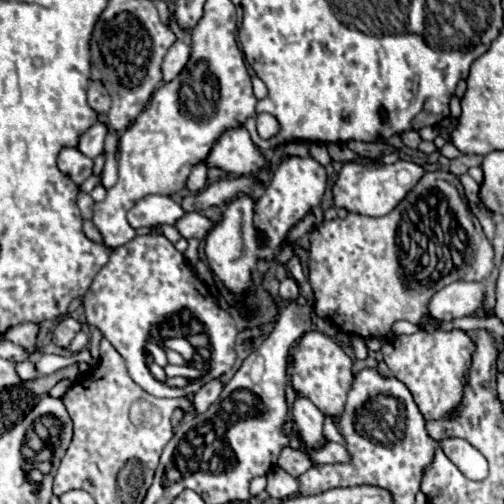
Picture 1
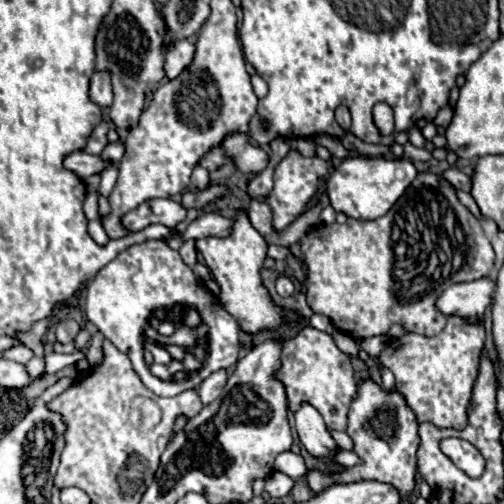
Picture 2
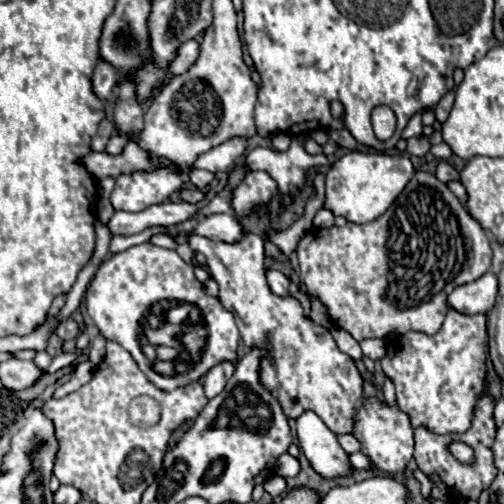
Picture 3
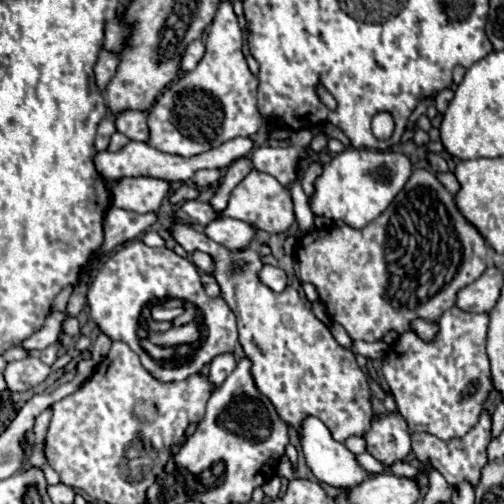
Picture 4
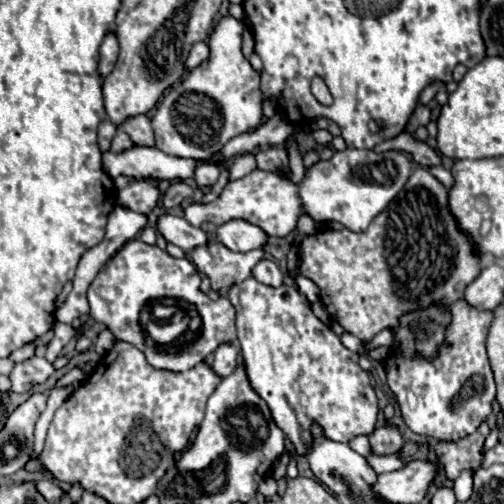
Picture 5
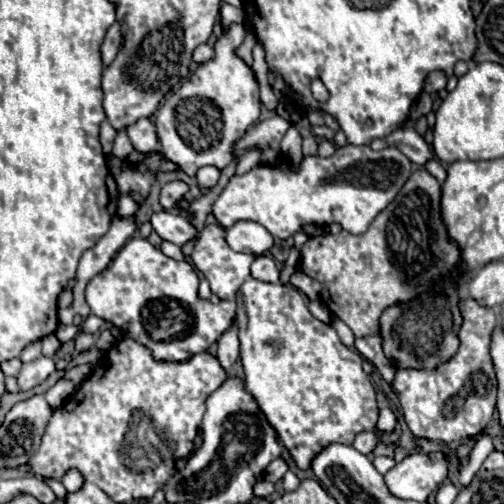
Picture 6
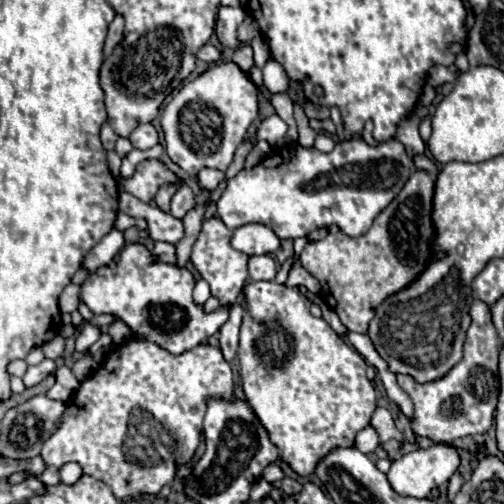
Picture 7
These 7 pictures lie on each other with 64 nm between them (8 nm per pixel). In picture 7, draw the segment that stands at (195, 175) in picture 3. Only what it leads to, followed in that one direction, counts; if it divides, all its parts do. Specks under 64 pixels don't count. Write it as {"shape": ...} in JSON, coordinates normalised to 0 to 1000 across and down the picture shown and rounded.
{"shape":[[[405,333],[405,337],[393,341],[393,361],[397,361],[397,369],[405,369],[409,377],[425,377],[440,353],[444,353],[444,341],[440,341],[440,337]]]}

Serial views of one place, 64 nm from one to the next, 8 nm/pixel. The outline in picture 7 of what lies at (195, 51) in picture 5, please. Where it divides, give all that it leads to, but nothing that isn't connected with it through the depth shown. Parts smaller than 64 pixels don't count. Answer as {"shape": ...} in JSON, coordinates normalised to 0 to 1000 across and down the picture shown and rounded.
{"shape":[[[405,87],[401,95],[397,95],[397,103],[389,107],[389,115],[393,119],[401,119],[401,123],[413,123],[413,127],[421,127],[421,123],[433,123],[437,119],[437,99],[433,95],[425,95],[421,87]]]}

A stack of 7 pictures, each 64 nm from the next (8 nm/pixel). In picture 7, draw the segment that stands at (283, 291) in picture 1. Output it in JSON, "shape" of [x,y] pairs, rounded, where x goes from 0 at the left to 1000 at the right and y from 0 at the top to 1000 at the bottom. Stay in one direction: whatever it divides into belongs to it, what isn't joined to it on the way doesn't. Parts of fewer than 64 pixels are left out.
{"shape":[[[496,508],[492,540],[500,556],[544,556],[548,552],[548,524],[536,508]]]}

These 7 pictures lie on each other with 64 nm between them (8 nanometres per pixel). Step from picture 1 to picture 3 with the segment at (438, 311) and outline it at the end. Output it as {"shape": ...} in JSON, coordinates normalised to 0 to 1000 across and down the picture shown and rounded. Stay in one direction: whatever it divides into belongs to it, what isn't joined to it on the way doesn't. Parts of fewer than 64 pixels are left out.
{"shape":[[[964,540],[956,552],[917,563],[889,583],[889,611],[905,611],[905,619],[921,623],[964,623],[984,591],[988,556],[976,540]]]}

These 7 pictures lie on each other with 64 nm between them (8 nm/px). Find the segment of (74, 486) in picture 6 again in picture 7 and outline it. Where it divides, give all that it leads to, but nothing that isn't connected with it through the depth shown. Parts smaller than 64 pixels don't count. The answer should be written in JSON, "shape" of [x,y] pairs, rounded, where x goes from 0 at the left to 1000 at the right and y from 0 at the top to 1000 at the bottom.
{"shape":[[[147,917],[127,921],[127,925],[119,929],[119,952],[123,952],[127,960],[135,960],[135,964],[151,960],[151,956],[159,952],[159,944],[163,944],[163,929],[159,929],[155,921],[147,921]]]}

